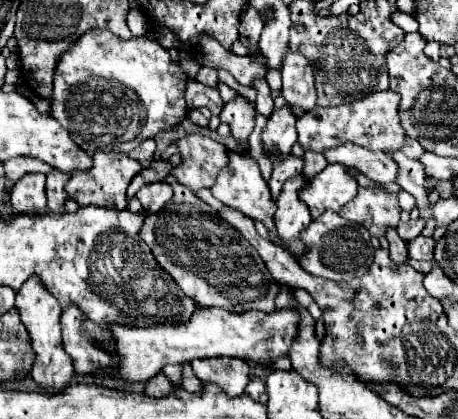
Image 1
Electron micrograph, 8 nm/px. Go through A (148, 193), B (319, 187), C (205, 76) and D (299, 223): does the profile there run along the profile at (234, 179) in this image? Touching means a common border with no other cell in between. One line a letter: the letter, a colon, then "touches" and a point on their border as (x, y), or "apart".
A: apart
B: apart
C: apart
D: touches (273, 224)

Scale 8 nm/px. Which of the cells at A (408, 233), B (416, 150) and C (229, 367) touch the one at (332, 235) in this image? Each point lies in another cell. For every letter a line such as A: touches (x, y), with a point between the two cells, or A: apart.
A: apart
B: apart
C: apart

